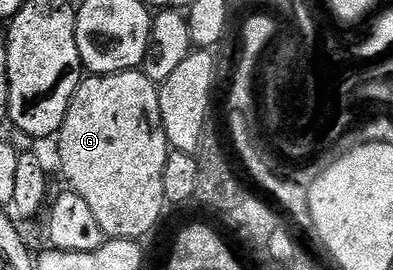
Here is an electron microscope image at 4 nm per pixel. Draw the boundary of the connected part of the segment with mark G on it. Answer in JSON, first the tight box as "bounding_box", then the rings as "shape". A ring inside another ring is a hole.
{"bounding_box":[58,70,170,241],"shape":[[[133,70],[131,72],[115,72],[109,76],[89,75],[80,81],[80,89],[74,94],[70,110],[62,122],[58,133],[61,148],[61,168],[63,178],[68,179],[67,187],[86,201],[86,206],[90,206],[90,211],[94,213],[94,218],[98,218],[98,226],[102,226],[105,237],[118,240],[139,241],[140,236],[144,236],[160,220],[160,215],[166,209],[164,198],[164,175],[166,174],[166,162],[170,155],[170,145],[164,127],[162,126],[162,114],[160,113],[160,89],[150,78],[146,78],[143,70]]]}

